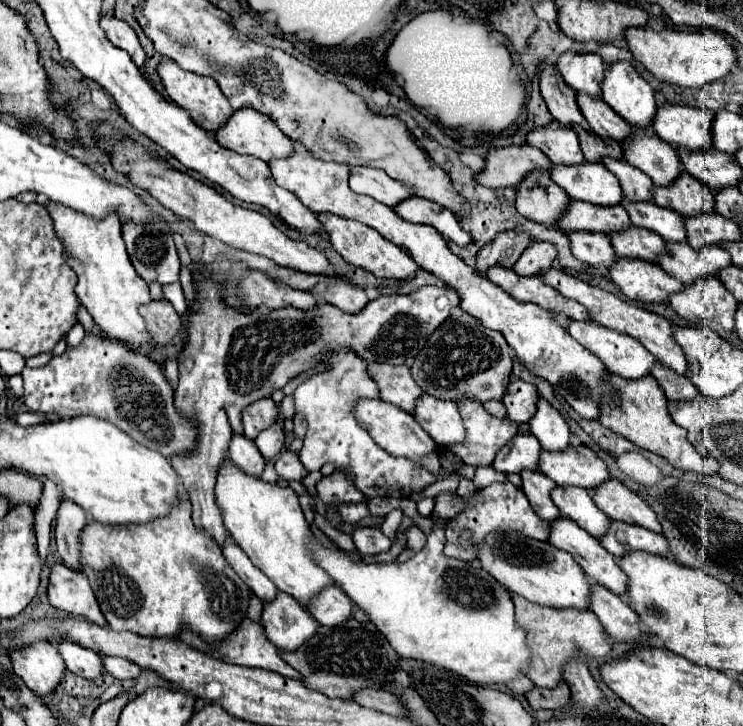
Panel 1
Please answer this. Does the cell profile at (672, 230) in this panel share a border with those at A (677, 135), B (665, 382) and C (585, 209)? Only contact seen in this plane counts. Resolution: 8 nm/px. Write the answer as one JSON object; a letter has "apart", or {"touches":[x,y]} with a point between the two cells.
{"A":"apart","B":"apart","C":{"touches":[628,214]}}

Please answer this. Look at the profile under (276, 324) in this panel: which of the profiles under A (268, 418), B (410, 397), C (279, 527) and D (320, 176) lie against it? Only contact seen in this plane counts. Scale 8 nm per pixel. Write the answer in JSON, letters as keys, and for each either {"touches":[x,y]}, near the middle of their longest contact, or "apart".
{"A":{"touches":[246,407]},"B":{"touches":[388,363]},"C":{"touches":[216,499]},"D":{"touches":[454,290]}}

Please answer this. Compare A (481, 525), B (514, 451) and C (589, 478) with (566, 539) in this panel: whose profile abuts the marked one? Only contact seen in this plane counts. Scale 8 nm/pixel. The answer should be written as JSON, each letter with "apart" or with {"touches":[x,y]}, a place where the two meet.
{"A":{"touches":[549,532]},"B":"apart","C":"apart"}

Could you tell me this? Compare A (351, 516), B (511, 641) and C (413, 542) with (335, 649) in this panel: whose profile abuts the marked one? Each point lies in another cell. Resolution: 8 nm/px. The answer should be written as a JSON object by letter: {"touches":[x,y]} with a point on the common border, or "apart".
{"A":"apart","B":{"touches":[386,639]},"C":"apart"}

